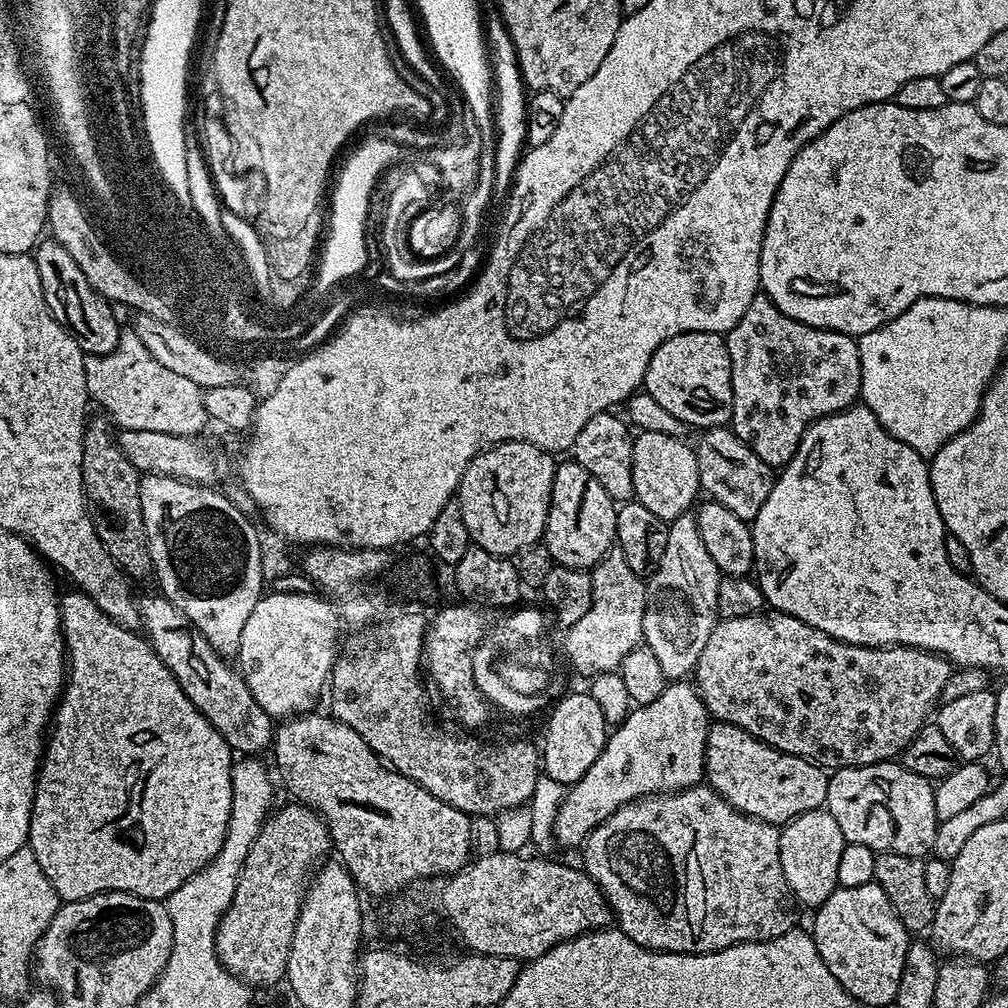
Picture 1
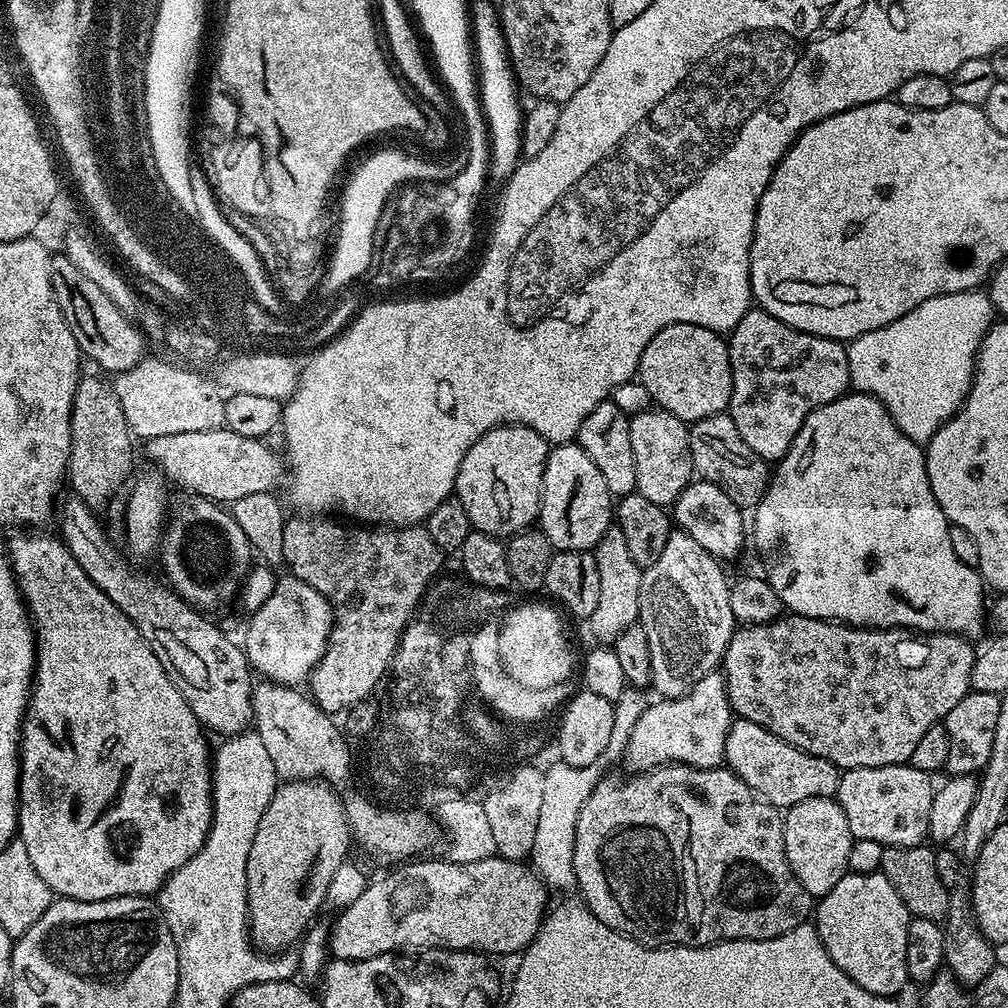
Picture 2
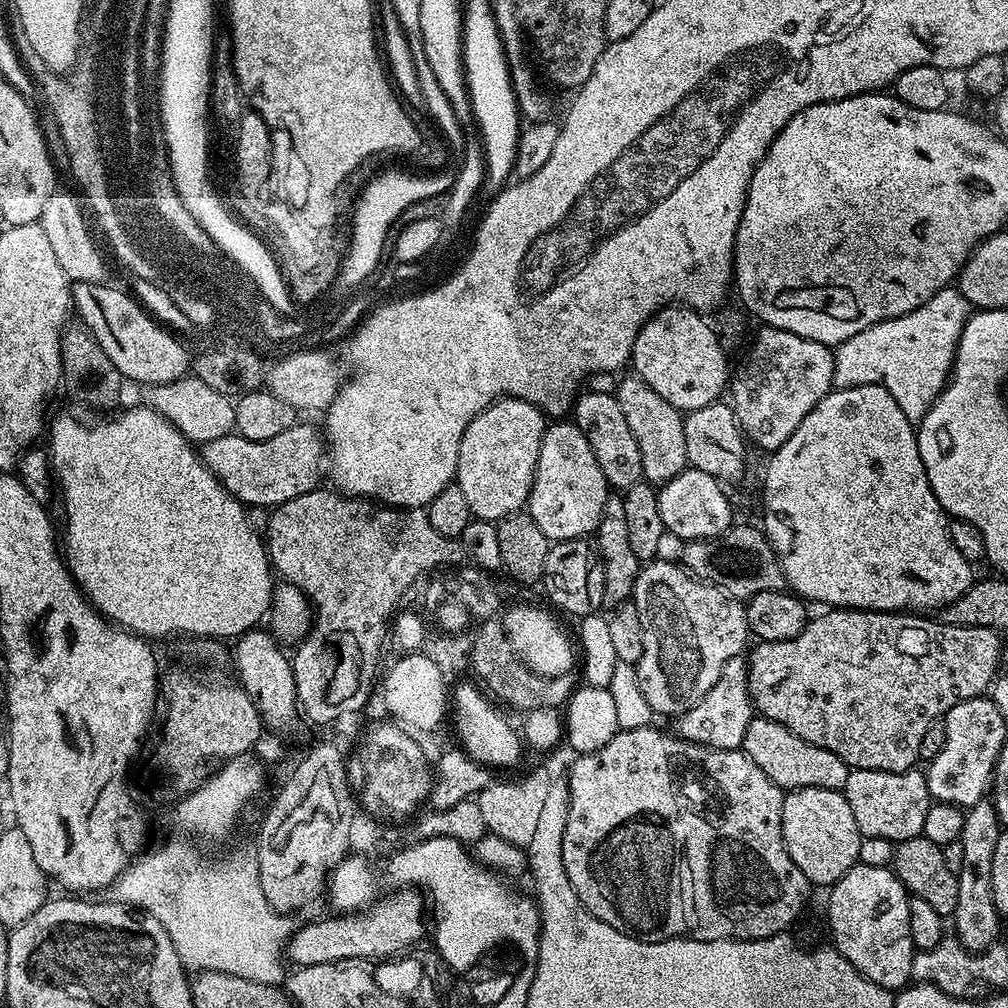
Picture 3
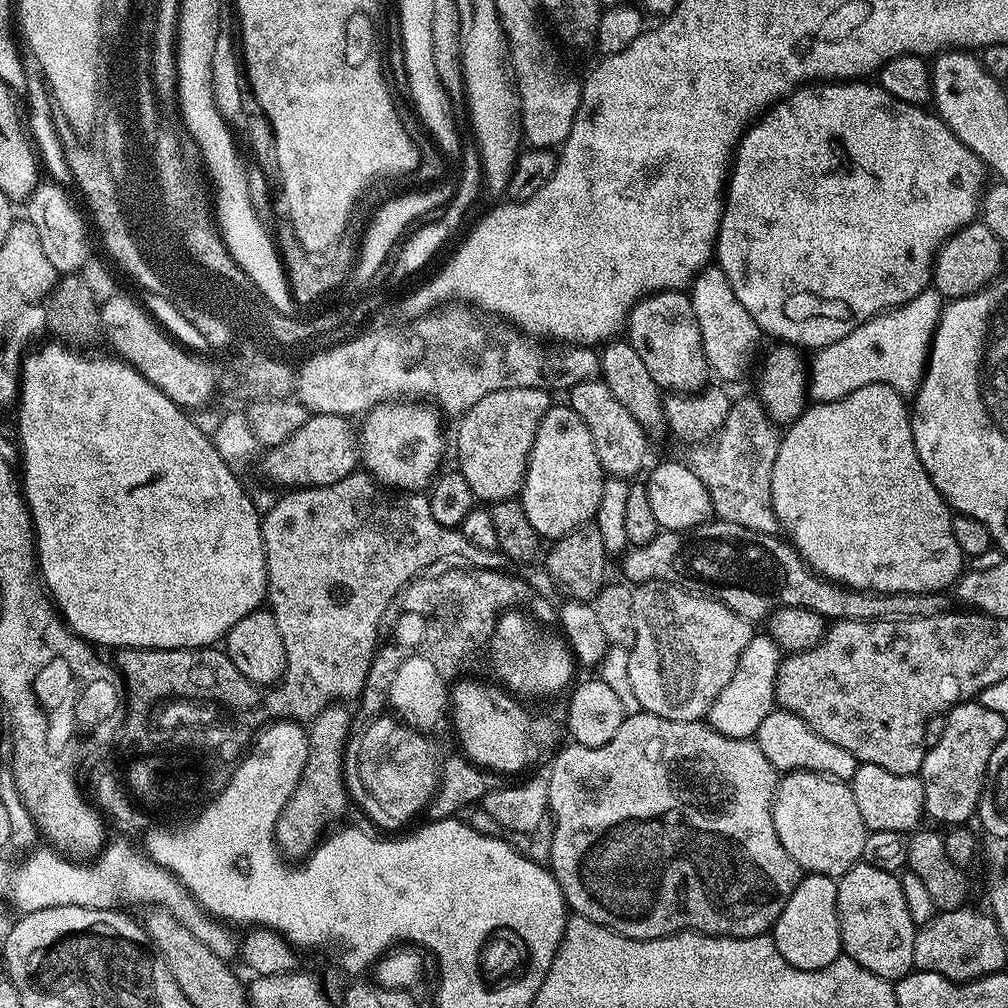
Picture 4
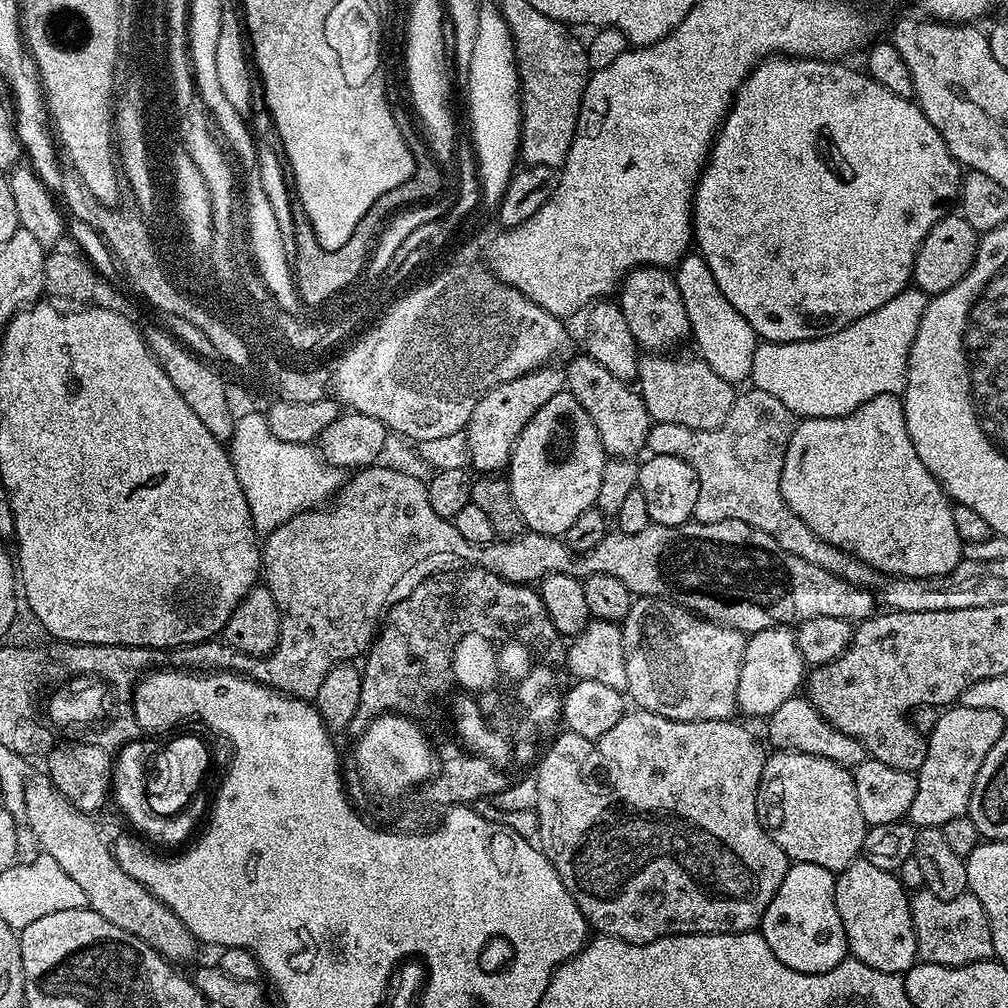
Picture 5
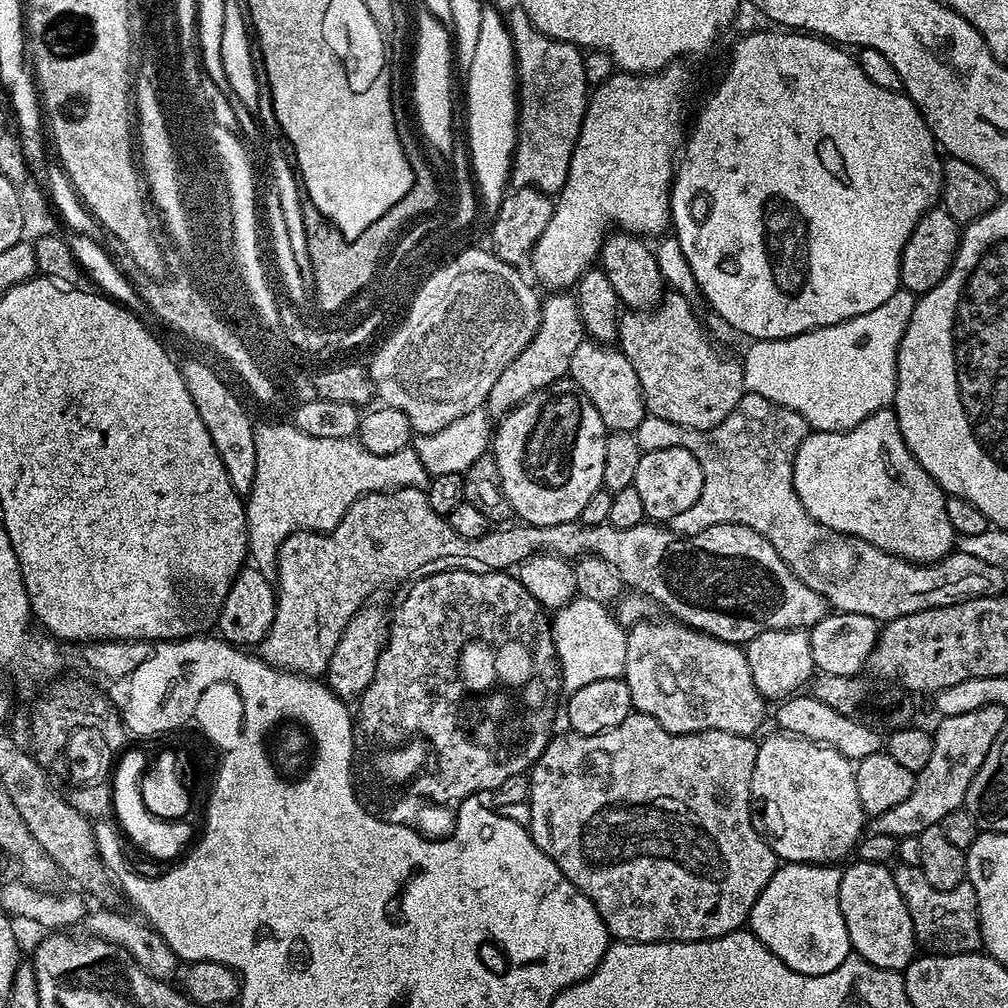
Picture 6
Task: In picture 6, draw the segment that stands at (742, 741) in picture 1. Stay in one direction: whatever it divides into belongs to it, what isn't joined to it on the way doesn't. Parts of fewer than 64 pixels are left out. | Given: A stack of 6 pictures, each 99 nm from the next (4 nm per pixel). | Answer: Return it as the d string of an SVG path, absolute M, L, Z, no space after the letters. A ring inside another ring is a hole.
M793 694L779 701L780 709L776 712L776 728L789 736L801 736L813 740L816 744L827 744L829 748L838 750L846 759L859 762L862 758L870 758L870 754L881 751L886 740L879 727L854 722L854 718L846 718L846 714L838 714L838 710L826 706L826 702L818 702L811 694Z

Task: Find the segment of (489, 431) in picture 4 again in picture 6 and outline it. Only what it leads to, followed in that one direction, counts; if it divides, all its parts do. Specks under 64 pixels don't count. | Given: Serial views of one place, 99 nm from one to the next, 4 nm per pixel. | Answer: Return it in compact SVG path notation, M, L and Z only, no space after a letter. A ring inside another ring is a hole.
M548 294L548 297L545 295L540 305L538 330L526 346L526 350L522 350L522 354L518 354L518 358L514 358L514 362L510 362L506 370L502 370L498 382L494 382L488 395L487 411L493 417L503 417L505 412L518 407L523 400L533 396L541 388L550 387L555 380L565 379L570 370L570 357L574 355L574 350L578 350L584 339L586 339L584 323L576 305L575 295Z

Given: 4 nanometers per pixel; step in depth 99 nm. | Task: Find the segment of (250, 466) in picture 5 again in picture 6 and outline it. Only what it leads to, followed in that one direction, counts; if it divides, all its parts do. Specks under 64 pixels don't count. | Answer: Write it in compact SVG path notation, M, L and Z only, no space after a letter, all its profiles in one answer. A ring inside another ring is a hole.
M295 423L256 424L254 430L254 486L246 497L248 513L248 555L262 575L276 575L276 559L282 542L295 532L332 532L358 498L368 492L390 492L394 488L424 488L430 475L412 446L394 454L370 454L355 439L314 438L302 434Z

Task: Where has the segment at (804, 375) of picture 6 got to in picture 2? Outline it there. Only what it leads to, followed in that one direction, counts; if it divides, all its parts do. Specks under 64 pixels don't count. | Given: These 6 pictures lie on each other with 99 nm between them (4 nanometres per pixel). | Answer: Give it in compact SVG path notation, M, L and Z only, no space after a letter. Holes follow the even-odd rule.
M987 291L947 292L938 298L926 298L922 306L914 306L910 314L902 314L902 318L890 322L890 326L870 330L870 334L862 334L847 345L848 383L855 391L878 398L906 438L915 444L927 445L933 434L964 407L964 399L972 388L976 353L993 323L994 309Z

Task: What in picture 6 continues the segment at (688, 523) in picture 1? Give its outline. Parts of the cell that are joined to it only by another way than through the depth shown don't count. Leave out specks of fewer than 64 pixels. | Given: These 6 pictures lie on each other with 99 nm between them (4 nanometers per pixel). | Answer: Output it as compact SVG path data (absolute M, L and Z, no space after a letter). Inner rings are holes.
M660 619L644 620L627 629L626 670L622 679L630 686L633 709L652 716L674 734L706 730L726 730L739 736L756 734L764 720L766 700L754 686L747 651L739 644L722 642L675 619Z

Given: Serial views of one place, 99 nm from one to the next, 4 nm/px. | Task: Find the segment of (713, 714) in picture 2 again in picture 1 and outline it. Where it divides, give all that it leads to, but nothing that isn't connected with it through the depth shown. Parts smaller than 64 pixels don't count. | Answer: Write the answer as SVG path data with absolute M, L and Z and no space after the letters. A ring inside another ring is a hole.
M669 682L666 690L658 694L658 698L654 698L654 702L633 707L623 724L609 735L594 766L590 766L583 778L565 791L564 800L558 806L557 817L554 818L555 843L560 848L579 849L588 839L588 835L622 806L633 804L644 796L680 792L683 788L693 788L701 783L705 779L704 759L709 727L710 717L704 699L692 682Z

